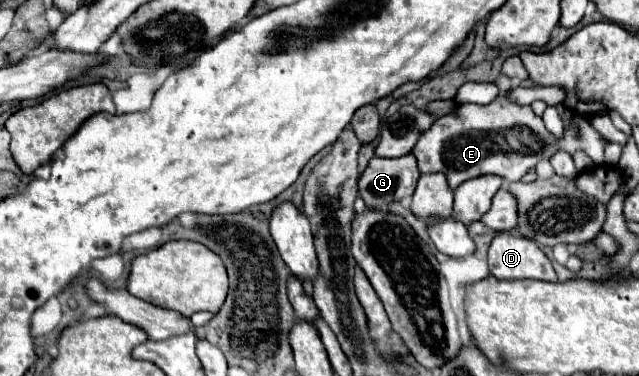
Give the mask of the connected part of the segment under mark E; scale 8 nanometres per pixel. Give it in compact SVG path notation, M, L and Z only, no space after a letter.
M496 97L486 105L458 105L452 113L436 119L432 127L420 135L412 155L418 159L420 173L444 173L448 185L456 189L460 183L486 173L500 175L508 183L520 181L528 169L534 169L540 161L548 161L556 151L566 151L570 155L582 151L596 165L604 165L604 145L600 135L584 117L574 115L570 125L564 125L564 135L554 137L544 127L542 117L532 111L532 107Z

